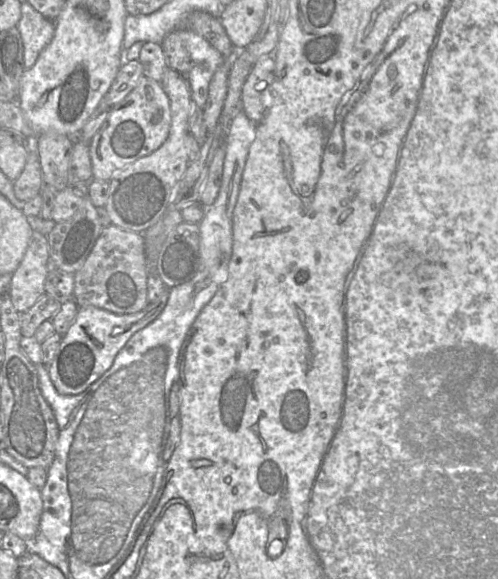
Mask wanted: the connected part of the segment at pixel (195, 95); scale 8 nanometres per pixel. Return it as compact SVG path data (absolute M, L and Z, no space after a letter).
M182 32L181 39L193 61L192 69L184 76L190 84L193 102L204 109L210 81L223 64L224 57L204 37L195 32Z

